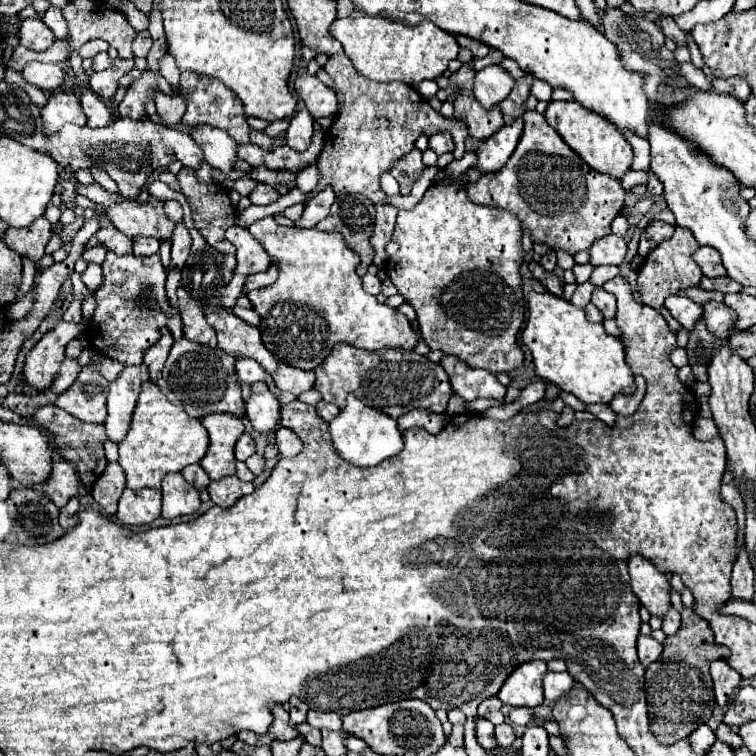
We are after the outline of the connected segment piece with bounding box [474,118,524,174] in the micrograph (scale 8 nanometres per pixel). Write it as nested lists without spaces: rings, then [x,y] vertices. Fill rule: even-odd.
[[[518,118],[516,122],[504,126],[502,130],[498,130],[496,134],[492,134],[490,138],[486,138],[484,142],[480,142],[480,146],[476,148],[476,166],[480,172],[484,174],[492,174],[498,172],[506,160],[510,158],[510,154],[514,152],[518,138],[522,136],[522,118]]]

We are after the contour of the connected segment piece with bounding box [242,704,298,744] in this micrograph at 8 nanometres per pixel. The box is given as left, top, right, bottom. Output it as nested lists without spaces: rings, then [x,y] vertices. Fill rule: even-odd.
[[[274,704],[272,716],[274,716],[274,722],[270,724],[266,734],[262,734],[262,736],[252,734],[252,738],[246,738],[246,734],[244,734],[242,740],[248,744],[270,744],[272,740],[294,740],[298,736],[298,732],[288,724],[288,710],[284,706]]]

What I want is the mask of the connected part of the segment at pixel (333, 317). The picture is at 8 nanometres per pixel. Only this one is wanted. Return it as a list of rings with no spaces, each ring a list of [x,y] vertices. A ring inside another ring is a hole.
[[[272,216],[254,222],[248,230],[264,246],[280,272],[272,286],[246,294],[262,318],[258,326],[262,342],[278,362],[300,370],[314,370],[338,342],[370,352],[380,348],[414,350],[418,340],[408,318],[400,310],[380,304],[376,296],[364,292],[362,278],[356,274],[360,258],[346,246],[338,232],[286,228]]]

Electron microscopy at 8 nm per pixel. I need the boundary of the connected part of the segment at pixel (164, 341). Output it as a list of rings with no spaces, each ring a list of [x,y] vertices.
[[[162,328],[162,338],[146,352],[144,356],[144,364],[148,366],[150,370],[150,380],[156,380],[162,376],[162,368],[164,368],[164,362],[168,358],[168,352],[170,352],[170,346],[174,344],[174,338],[170,334],[168,328]]]

